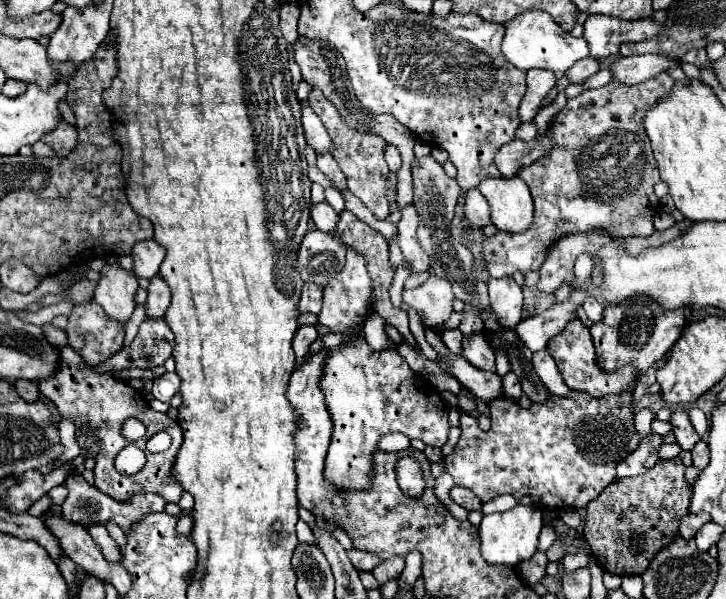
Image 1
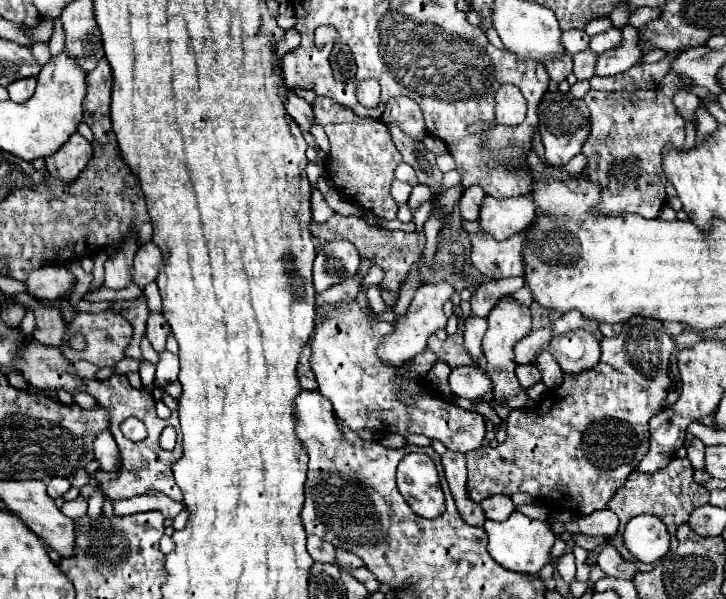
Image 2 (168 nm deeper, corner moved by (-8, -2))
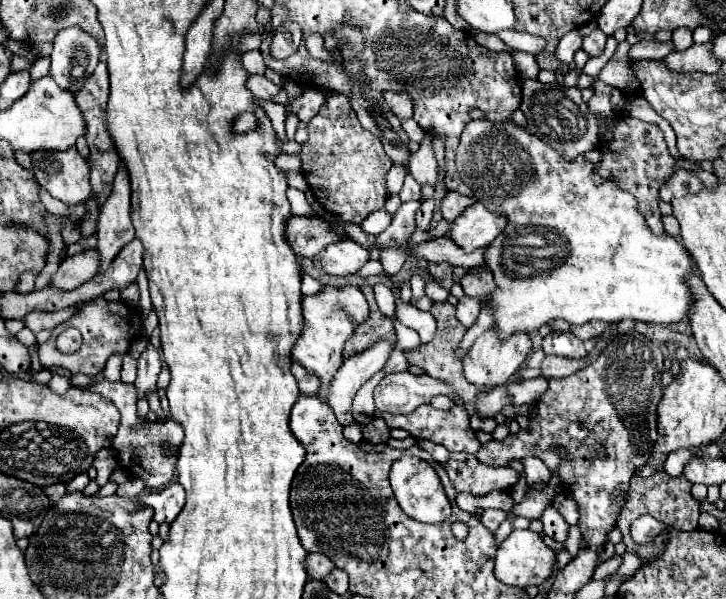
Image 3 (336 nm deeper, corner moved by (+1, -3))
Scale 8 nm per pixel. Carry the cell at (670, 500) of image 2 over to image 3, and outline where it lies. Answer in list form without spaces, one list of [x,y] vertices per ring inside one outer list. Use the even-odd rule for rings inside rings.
[[[660,470],[660,472],[656,472],[654,476],[648,476],[648,478],[632,476],[626,498],[622,500],[620,516],[616,520],[616,526],[622,532],[622,544],[626,546],[626,550],[640,554],[638,544],[634,544],[632,538],[630,538],[630,522],[636,520],[642,514],[650,514],[656,520],[664,522],[666,526],[674,526],[678,530],[696,530],[698,528],[698,516],[700,516],[700,502],[692,496],[690,488],[692,488],[692,484],[686,482],[686,478],[682,478],[682,476],[674,478],[674,476],[666,474],[664,470]]]

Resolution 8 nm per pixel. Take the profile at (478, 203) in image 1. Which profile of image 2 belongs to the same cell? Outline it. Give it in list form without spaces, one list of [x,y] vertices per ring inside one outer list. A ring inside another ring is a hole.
[[[477,185],[465,189],[461,199],[459,199],[459,213],[461,213],[461,217],[467,219],[467,221],[477,221],[483,197],[485,197],[485,191],[481,187],[477,187]]]

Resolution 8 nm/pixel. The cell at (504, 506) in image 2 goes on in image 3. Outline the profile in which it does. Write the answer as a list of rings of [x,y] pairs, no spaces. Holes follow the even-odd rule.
[[[494,508],[482,510],[482,516],[480,516],[482,524],[484,524],[488,530],[492,530],[492,532],[496,532],[496,528],[500,526],[500,522],[502,522],[504,518],[506,518],[506,512],[504,512],[504,510],[494,510]]]

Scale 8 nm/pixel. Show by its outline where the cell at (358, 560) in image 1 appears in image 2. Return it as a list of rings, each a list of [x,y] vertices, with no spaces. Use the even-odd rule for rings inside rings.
[[[337,549],[335,563],[337,563],[339,569],[347,569],[347,571],[353,571],[357,567],[363,567],[363,561],[357,555],[353,555],[349,551],[343,551],[343,549]]]

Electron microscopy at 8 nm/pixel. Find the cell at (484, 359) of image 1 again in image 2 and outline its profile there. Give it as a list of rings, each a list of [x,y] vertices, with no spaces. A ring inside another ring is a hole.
[[[471,313],[467,317],[467,321],[465,321],[465,347],[469,349],[469,353],[475,359],[481,359],[483,357],[481,341],[483,341],[485,331],[487,331],[487,319],[485,317],[475,317]]]

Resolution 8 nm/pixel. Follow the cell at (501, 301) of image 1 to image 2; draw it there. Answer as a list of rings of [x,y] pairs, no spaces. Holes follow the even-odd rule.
[[[505,297],[501,299],[493,311],[489,313],[489,329],[483,337],[483,371],[489,375],[489,379],[493,381],[493,389],[495,389],[495,399],[505,401],[507,407],[511,409],[529,409],[533,407],[535,401],[529,399],[529,395],[521,389],[517,375],[515,375],[515,355],[513,355],[513,347],[517,341],[521,341],[523,337],[527,337],[531,333],[531,313],[529,307],[519,305],[517,301]]]

